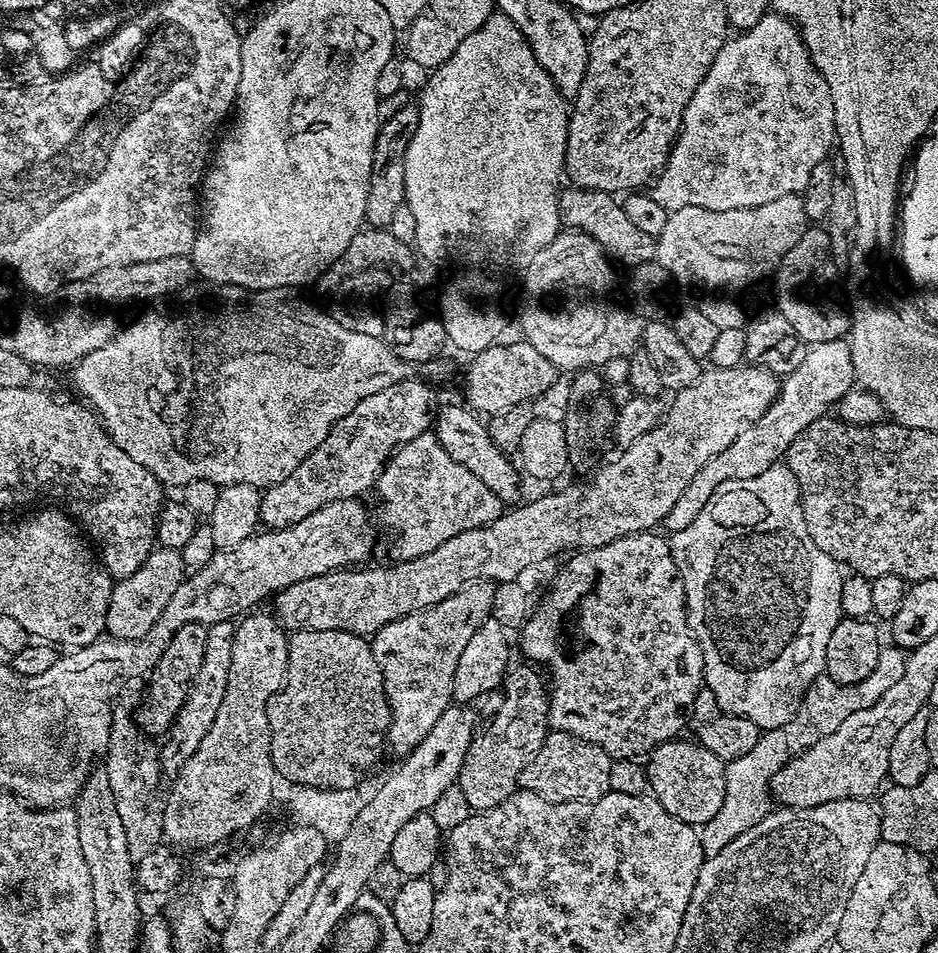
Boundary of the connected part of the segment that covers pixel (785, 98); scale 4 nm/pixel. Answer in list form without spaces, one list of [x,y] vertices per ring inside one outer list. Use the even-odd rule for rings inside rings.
[[[771,23],[768,24],[752,24],[749,28],[734,33],[733,36],[725,35],[714,54],[714,62],[710,62],[710,70],[706,70],[702,82],[698,82],[698,90],[694,90],[694,94],[682,114],[680,133],[672,141],[672,148],[668,151],[668,160],[662,171],[650,184],[650,195],[654,198],[654,202],[659,202],[669,212],[682,210],[682,206],[698,206],[702,210],[718,210],[722,206],[736,204],[740,200],[768,196],[787,188],[797,187],[803,181],[806,170],[810,170],[810,162],[814,162],[814,158],[825,155],[829,151],[832,144],[830,94],[826,90],[826,86],[822,86],[820,79],[804,62],[801,53],[790,43],[789,37],[787,35],[784,37],[779,32],[779,27],[773,26]]]

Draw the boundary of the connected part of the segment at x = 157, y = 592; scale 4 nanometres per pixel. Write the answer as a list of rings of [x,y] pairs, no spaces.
[[[157,547],[153,550],[142,566],[113,583],[104,623],[107,635],[114,640],[141,640],[150,626],[158,622],[158,614],[166,610],[166,602],[170,602],[185,575],[184,557],[177,549]]]

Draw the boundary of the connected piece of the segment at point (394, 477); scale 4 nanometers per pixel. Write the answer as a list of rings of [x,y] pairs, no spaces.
[[[431,431],[423,432],[420,436],[401,444],[396,452],[388,460],[388,464],[382,470],[382,474],[376,480],[374,489],[375,495],[380,495],[380,500],[384,503],[384,514],[392,532],[396,535],[396,552],[400,560],[413,560],[422,554],[430,554],[430,550],[438,550],[438,546],[442,546],[442,542],[446,542],[450,538],[454,538],[454,534],[462,534],[466,530],[474,530],[486,526],[490,522],[494,522],[500,516],[502,511],[502,501],[492,493],[490,486],[483,484],[478,477],[470,470],[466,470],[466,466],[462,466],[454,460],[446,452],[446,450],[438,442],[438,438]]]

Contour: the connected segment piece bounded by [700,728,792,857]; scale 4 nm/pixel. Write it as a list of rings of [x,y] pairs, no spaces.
[[[765,729],[754,746],[753,752],[739,761],[729,764],[726,785],[726,799],[719,815],[714,815],[710,822],[701,827],[701,844],[707,857],[719,856],[738,837],[758,825],[771,811],[769,784],[774,773],[792,753],[792,746],[785,729]]]

